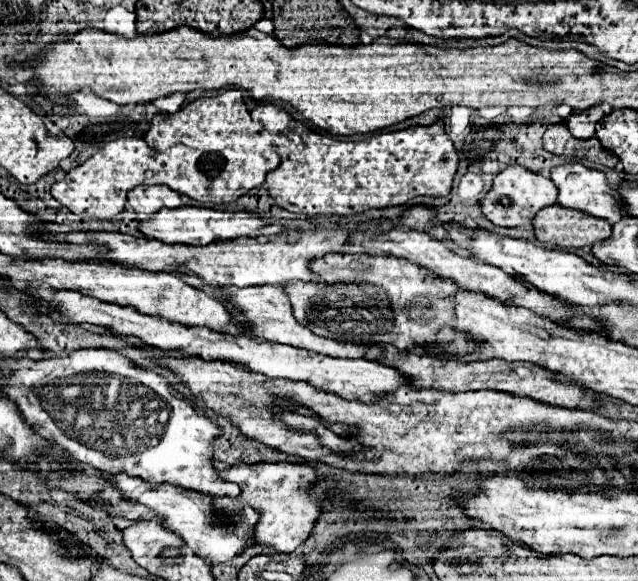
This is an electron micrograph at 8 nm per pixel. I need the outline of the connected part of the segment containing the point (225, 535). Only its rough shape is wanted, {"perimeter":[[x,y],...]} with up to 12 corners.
{"perimeter":[[117,473],[125,499],[157,513],[211,565],[251,543],[257,511],[243,527],[213,521],[211,497],[177,485],[151,485]]}

